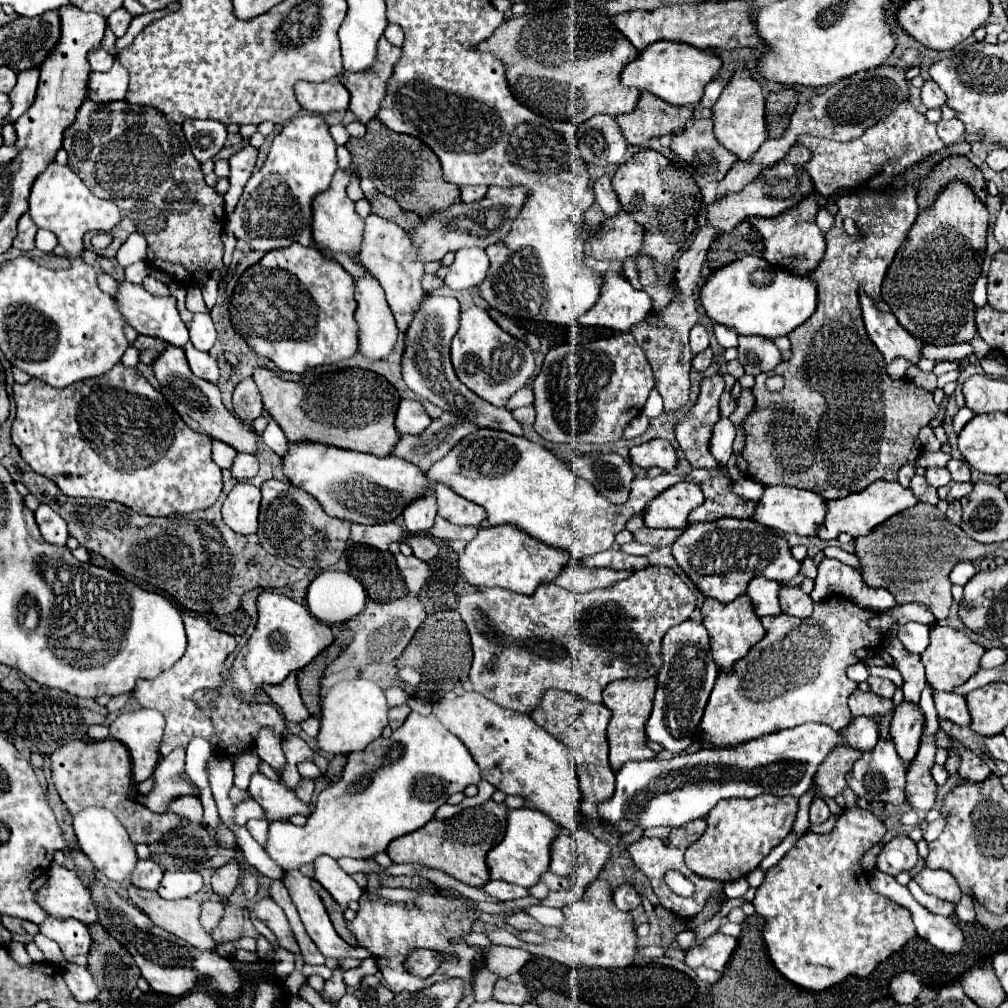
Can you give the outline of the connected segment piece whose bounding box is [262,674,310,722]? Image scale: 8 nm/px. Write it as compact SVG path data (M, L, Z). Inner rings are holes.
M290 674L278 686L266 686L262 690L272 698L272 702L278 708L282 708L284 718L288 722L302 722L302 720L306 720L310 716L304 702L302 702L302 698L300 698L298 686L296 686L296 674Z

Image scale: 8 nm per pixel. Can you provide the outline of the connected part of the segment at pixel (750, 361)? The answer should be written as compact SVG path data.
M740 336L738 338L738 360L742 362L746 374L760 374L760 372L772 372L776 364L782 360L780 350L774 346L770 338L764 336Z

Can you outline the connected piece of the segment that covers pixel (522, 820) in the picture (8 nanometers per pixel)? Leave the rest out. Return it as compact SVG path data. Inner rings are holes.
M530 808L510 810L508 830L506 830L504 840L496 848L492 848L486 856L486 866L490 870L490 878L518 884L524 888L538 884L540 876L548 870L550 844L558 836L558 832L560 832L560 826L538 810L530 810Z

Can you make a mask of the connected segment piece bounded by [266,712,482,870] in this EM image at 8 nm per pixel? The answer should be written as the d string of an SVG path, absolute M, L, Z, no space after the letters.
M412 712L404 724L388 738L380 736L370 742L364 752L354 752L348 756L342 780L320 792L316 810L310 814L306 826L292 826L292 822L284 820L272 822L266 852L284 870L294 870L302 864L310 864L320 854L328 854L332 858L374 858L376 854L384 852L394 838L410 834L430 822L450 794L464 792L466 786L478 784L480 780L480 768L476 766L466 746L454 734L450 734L436 716L422 716Z

